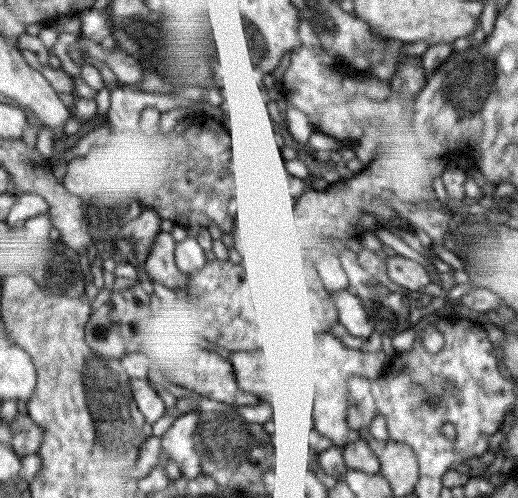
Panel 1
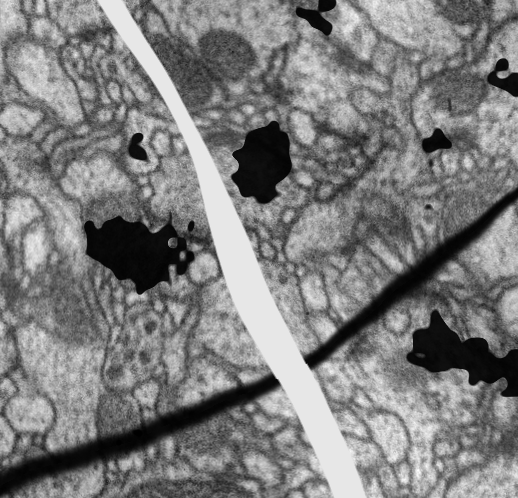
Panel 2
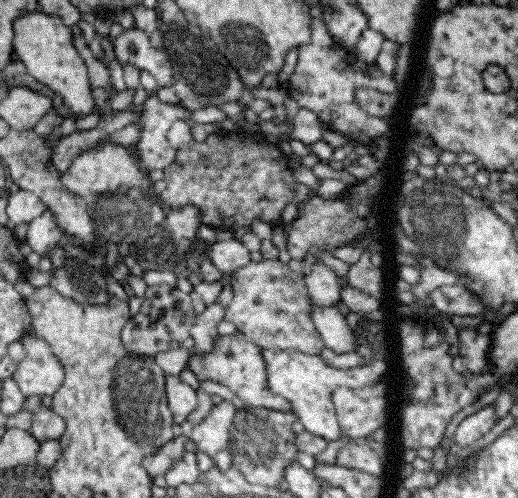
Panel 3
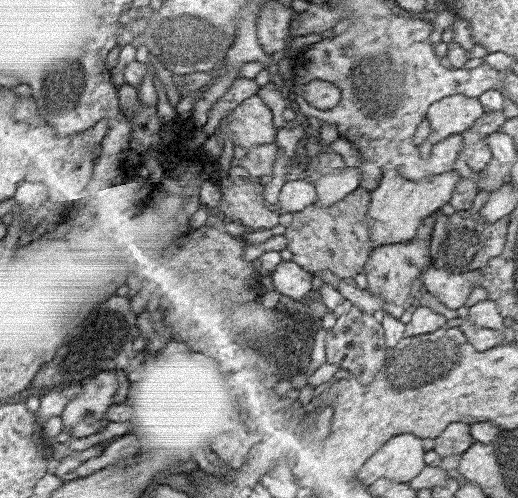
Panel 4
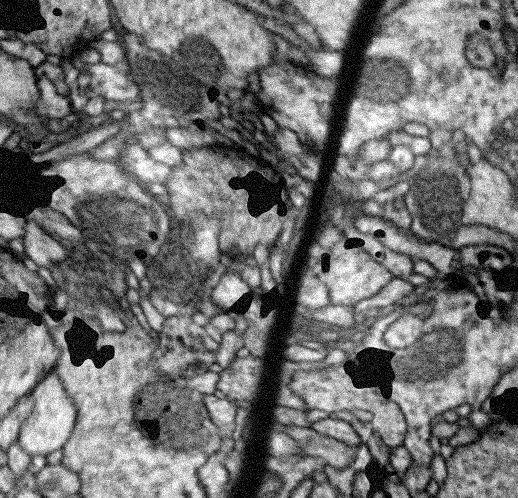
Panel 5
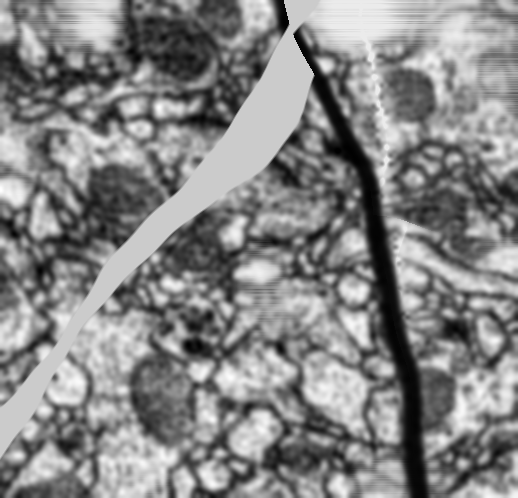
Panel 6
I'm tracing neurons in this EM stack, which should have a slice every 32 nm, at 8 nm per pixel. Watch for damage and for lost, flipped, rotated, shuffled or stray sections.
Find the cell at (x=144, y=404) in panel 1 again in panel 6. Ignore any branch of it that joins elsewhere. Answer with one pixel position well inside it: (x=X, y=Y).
(x=209, y=407)

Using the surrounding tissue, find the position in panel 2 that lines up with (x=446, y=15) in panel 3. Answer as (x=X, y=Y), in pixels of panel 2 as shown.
(x=503, y=27)

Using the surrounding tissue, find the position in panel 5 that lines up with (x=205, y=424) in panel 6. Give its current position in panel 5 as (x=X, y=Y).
(x=223, y=422)

